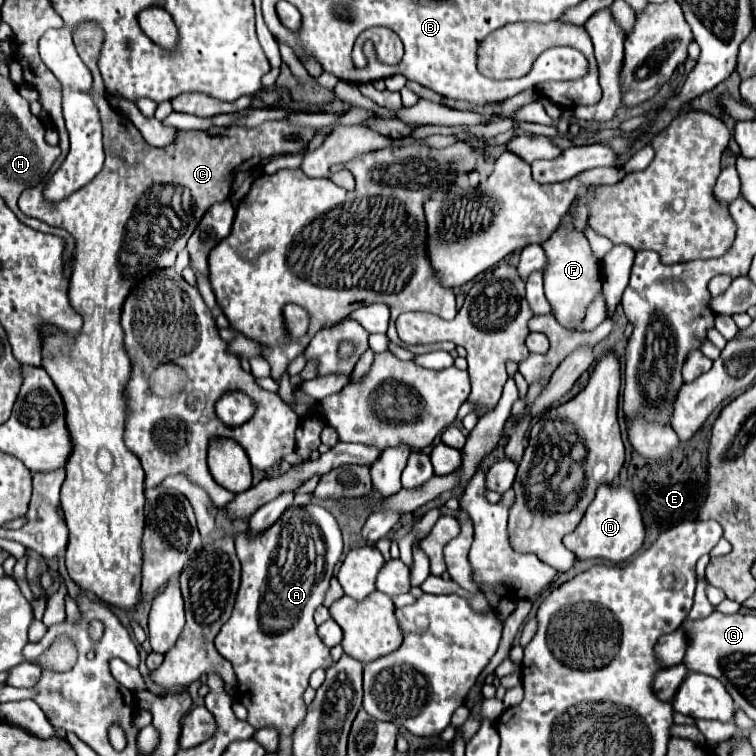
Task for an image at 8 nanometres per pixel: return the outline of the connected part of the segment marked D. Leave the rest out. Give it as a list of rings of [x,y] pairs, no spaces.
[[[602,485],[596,491],[594,501],[588,505],[580,525],[564,537],[566,549],[570,549],[578,561],[606,559],[610,563],[622,563],[632,557],[644,543],[644,523],[634,493],[626,487]]]

